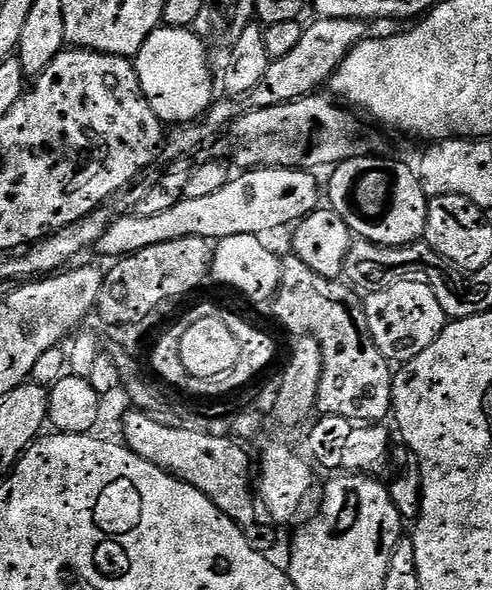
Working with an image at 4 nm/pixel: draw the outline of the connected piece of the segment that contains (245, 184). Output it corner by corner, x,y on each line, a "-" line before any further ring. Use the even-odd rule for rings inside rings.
283,166
247,170
231,177
224,188
216,188
216,192
209,196
180,199
168,208
168,212
160,212
160,216
140,216
137,212
129,212
116,217
100,236
96,250
109,260
117,260
168,240
217,240
245,234
267,236
281,226
293,227
313,210
319,209
318,182
314,178
317,177
309,170
286,170

